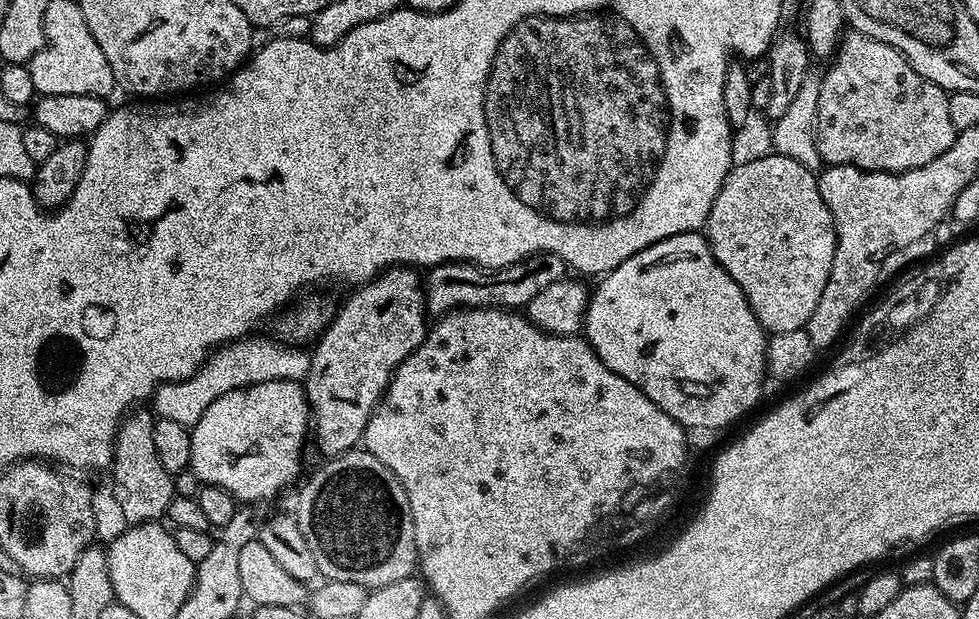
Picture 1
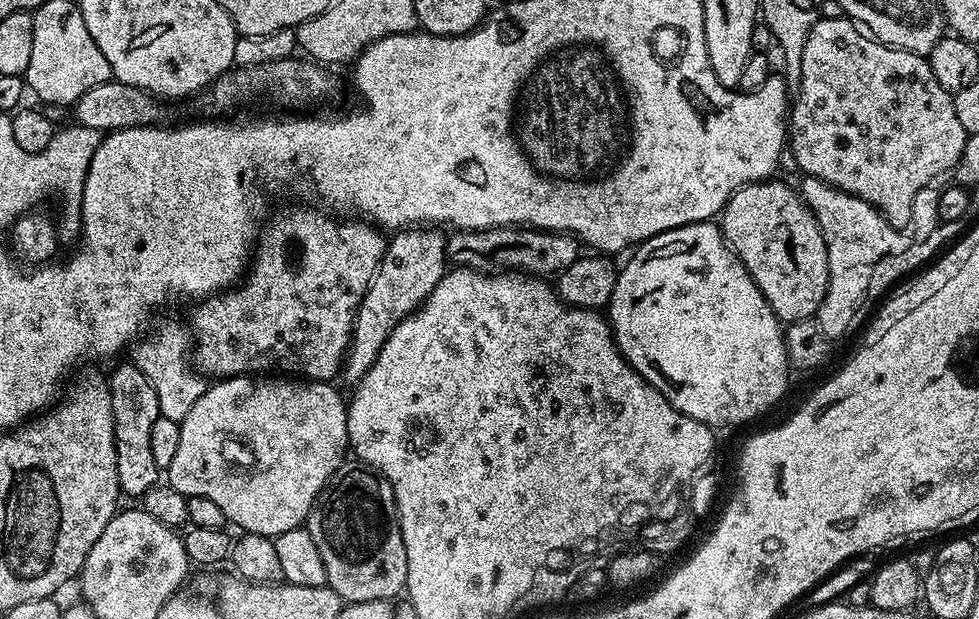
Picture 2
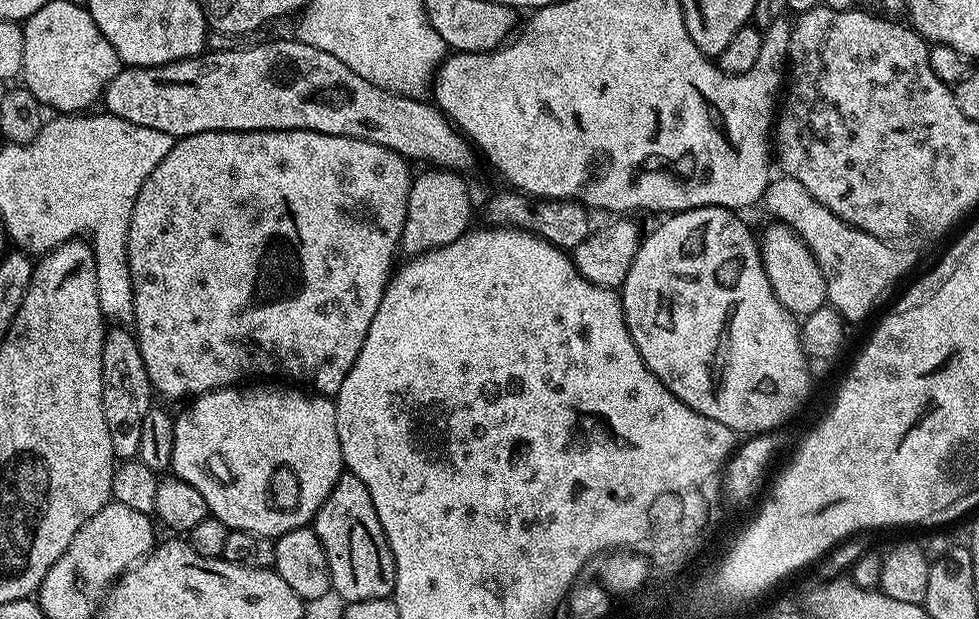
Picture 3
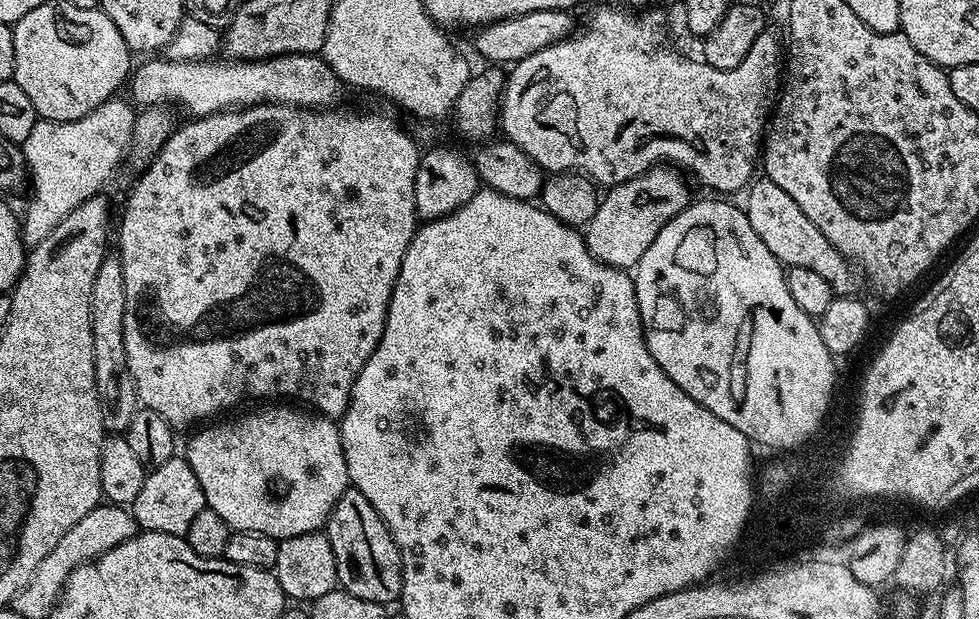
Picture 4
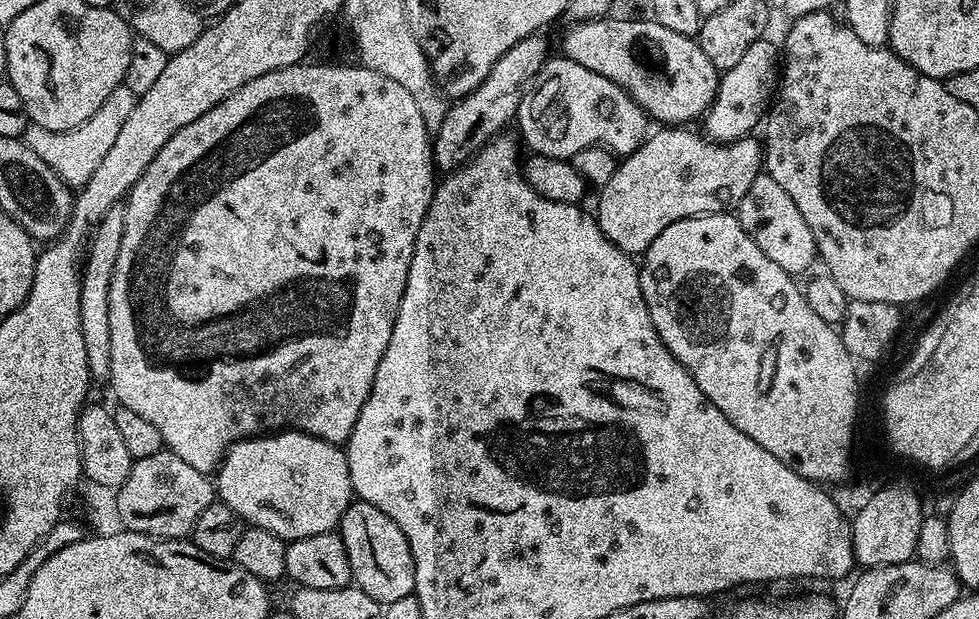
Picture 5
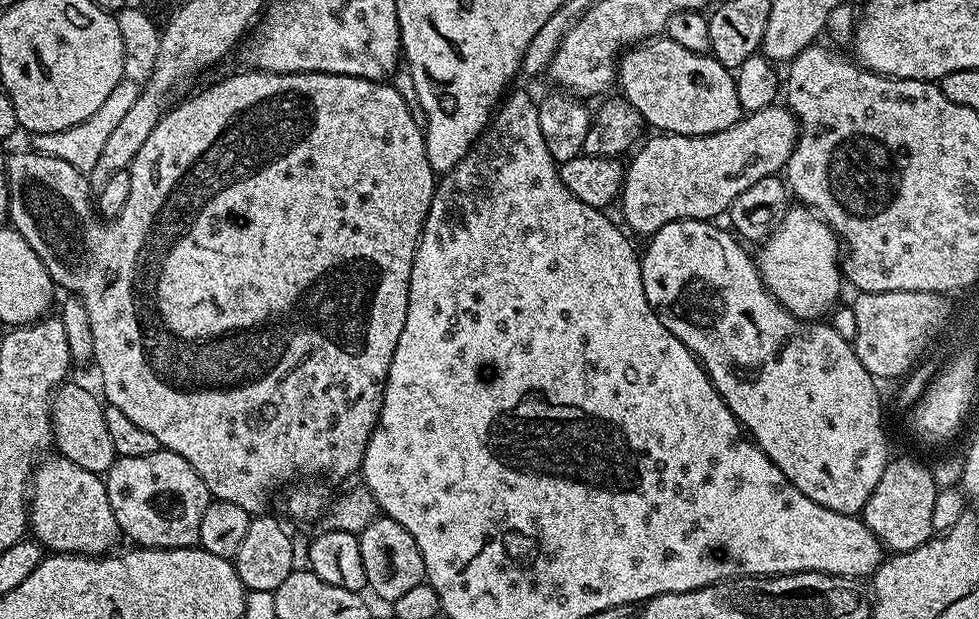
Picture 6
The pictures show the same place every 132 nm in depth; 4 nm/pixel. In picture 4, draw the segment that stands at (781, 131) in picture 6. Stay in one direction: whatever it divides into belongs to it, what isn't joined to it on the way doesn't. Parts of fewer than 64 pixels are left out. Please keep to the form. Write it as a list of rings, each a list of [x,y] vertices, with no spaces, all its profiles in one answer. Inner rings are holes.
[[[657,166],[626,182],[611,185],[605,191],[608,193],[603,193],[594,218],[590,218],[582,232],[590,254],[611,268],[635,269],[642,254],[650,250],[650,242],[658,238],[662,226],[666,226],[683,208],[688,207],[689,181],[683,178],[675,167]]]

